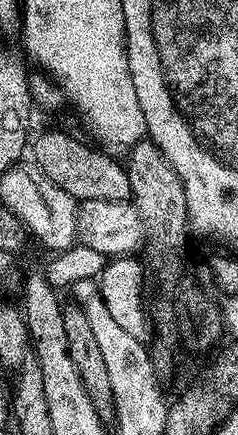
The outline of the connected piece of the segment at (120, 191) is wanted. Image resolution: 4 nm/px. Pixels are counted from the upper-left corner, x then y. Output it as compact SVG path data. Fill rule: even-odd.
M46 131L38 140L33 140L32 151L34 147L33 162L37 163L38 168L64 193L68 193L74 199L79 201L83 199L99 199L100 201L123 201L130 199L130 185L128 183L128 173L121 162L118 163L110 155L101 155L98 151L93 151L86 143L81 143L78 139L73 139L70 135L65 135L62 131Z

